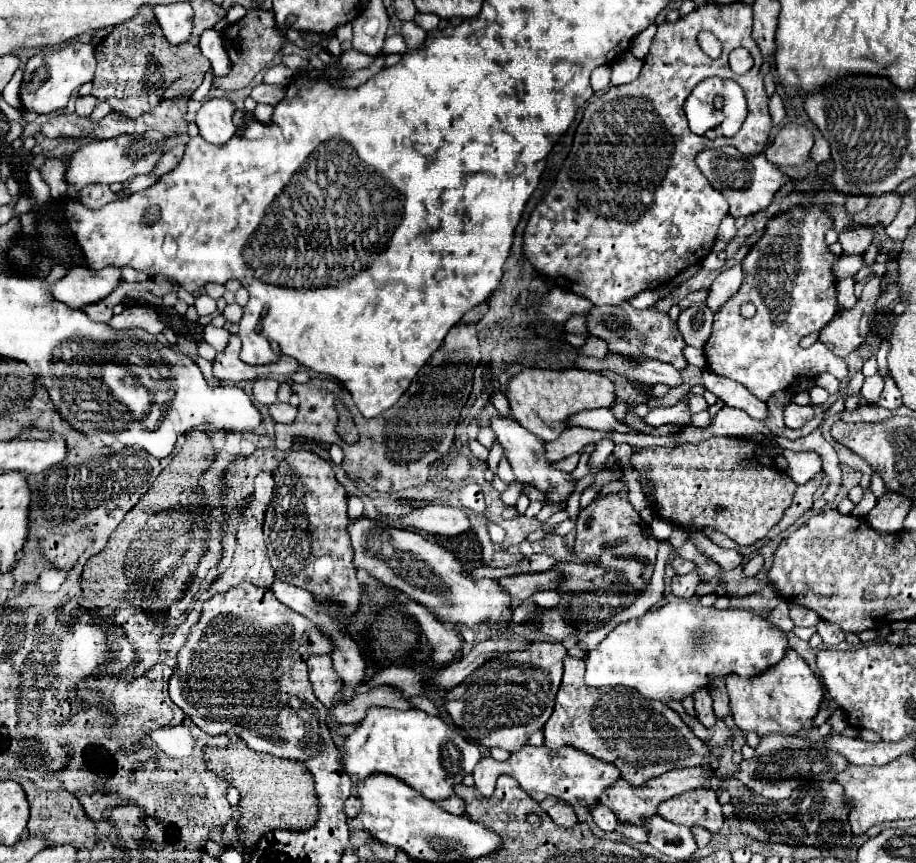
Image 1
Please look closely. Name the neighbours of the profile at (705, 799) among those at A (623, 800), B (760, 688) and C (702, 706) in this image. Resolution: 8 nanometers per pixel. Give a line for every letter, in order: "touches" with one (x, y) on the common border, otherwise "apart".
A: touches (684, 792)
B: apart
C: apart

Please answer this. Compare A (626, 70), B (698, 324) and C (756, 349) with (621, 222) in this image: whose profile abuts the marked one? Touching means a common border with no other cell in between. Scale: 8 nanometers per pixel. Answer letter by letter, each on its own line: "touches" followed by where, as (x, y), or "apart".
A: touches (631, 81)
B: apart
C: apart

